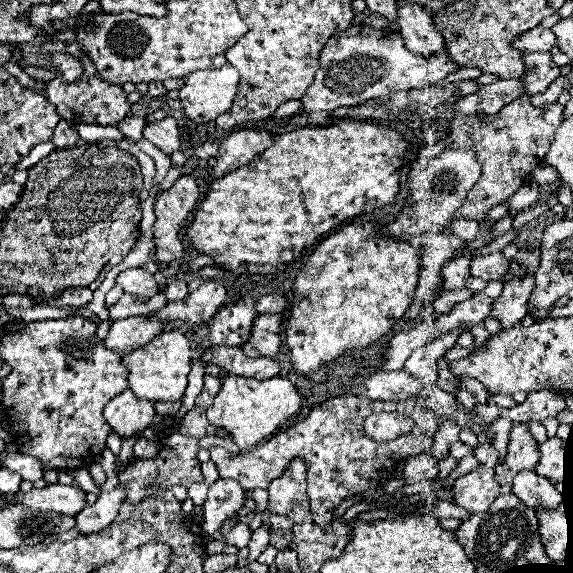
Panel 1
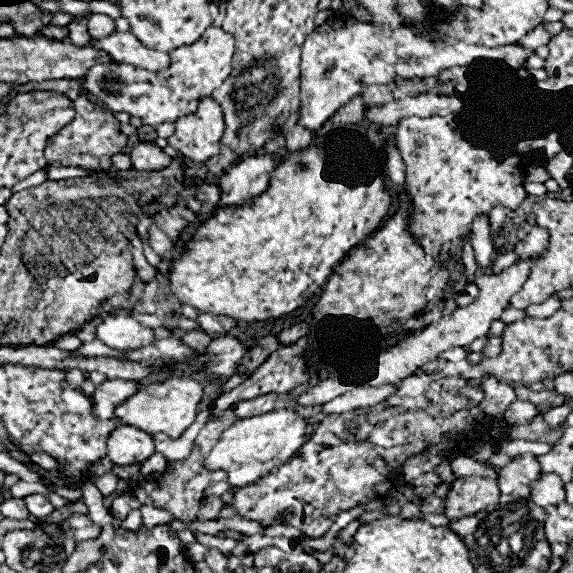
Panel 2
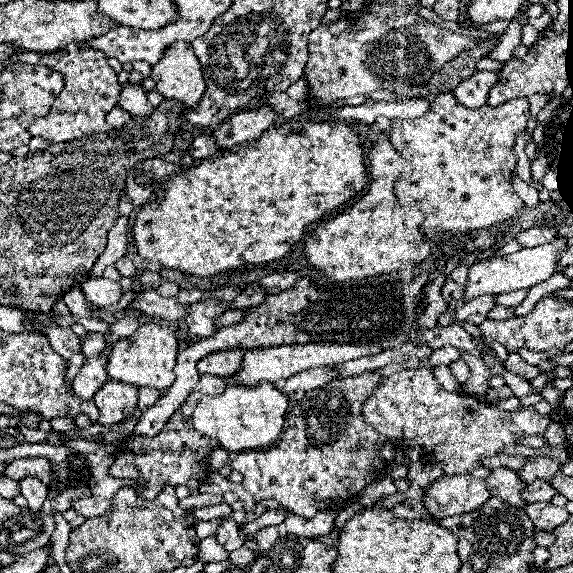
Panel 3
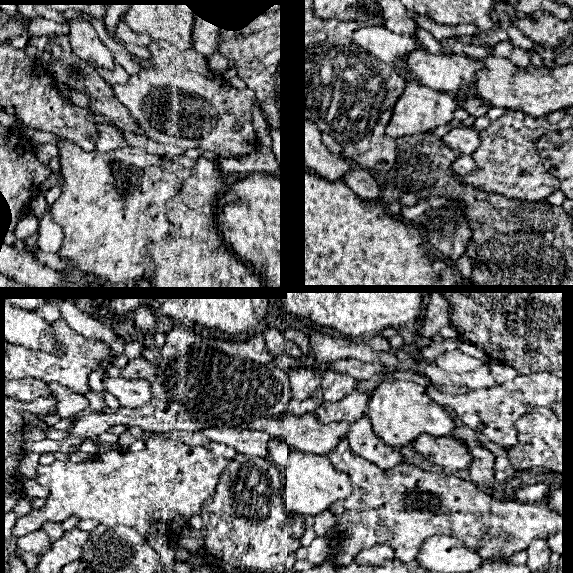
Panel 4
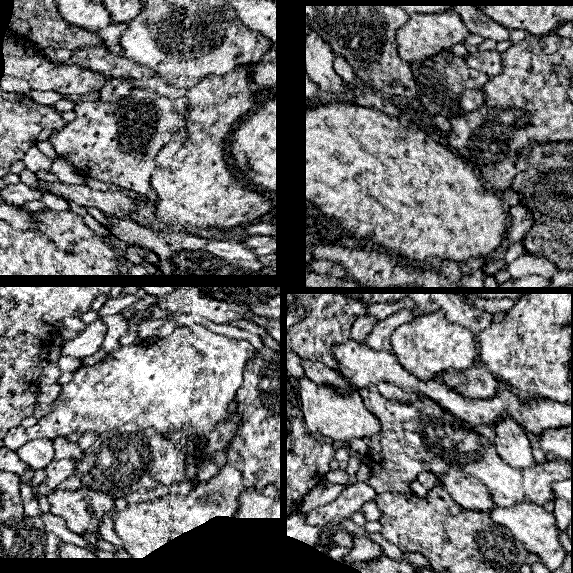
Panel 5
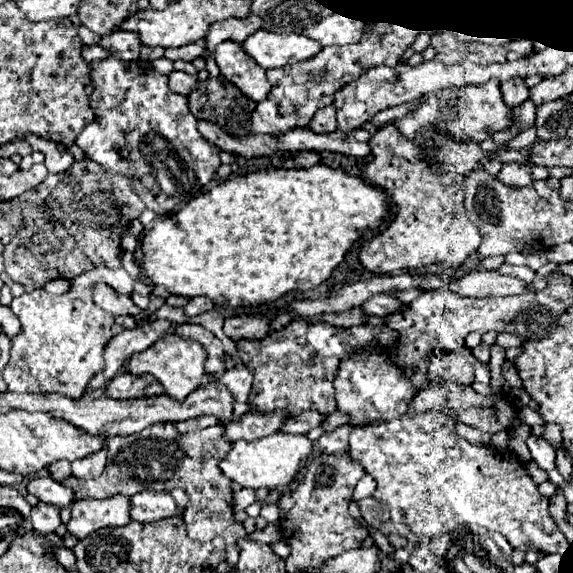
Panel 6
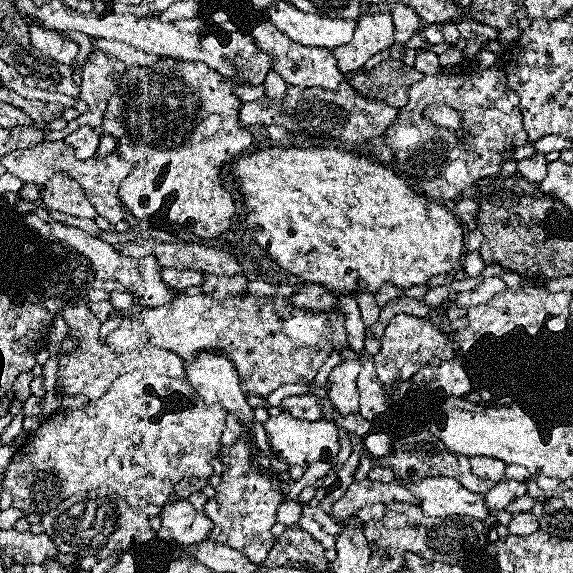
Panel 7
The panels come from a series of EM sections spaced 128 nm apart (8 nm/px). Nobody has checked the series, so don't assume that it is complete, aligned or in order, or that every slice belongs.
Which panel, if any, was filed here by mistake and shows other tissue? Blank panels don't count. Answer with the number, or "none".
none

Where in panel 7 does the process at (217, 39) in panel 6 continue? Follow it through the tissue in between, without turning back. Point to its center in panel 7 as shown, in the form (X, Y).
(407, 22)

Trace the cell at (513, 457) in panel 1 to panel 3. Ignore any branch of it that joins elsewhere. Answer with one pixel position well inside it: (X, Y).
(504, 484)

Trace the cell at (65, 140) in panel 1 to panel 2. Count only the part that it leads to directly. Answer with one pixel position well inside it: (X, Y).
(35, 179)

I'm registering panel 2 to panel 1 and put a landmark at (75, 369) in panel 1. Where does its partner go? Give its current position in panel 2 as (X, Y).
(65, 409)

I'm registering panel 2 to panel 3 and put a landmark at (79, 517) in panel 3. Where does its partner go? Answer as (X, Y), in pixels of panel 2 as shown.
(93, 541)

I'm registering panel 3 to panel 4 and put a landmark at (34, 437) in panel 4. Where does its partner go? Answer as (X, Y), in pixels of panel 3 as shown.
(545, 377)

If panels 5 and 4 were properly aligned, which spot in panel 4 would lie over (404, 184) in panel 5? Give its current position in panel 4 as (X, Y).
(353, 258)

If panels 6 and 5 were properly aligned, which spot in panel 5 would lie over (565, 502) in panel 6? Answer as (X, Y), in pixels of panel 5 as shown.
(43, 394)

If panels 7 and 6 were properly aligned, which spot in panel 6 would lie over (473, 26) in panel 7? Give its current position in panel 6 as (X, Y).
(138, 35)

